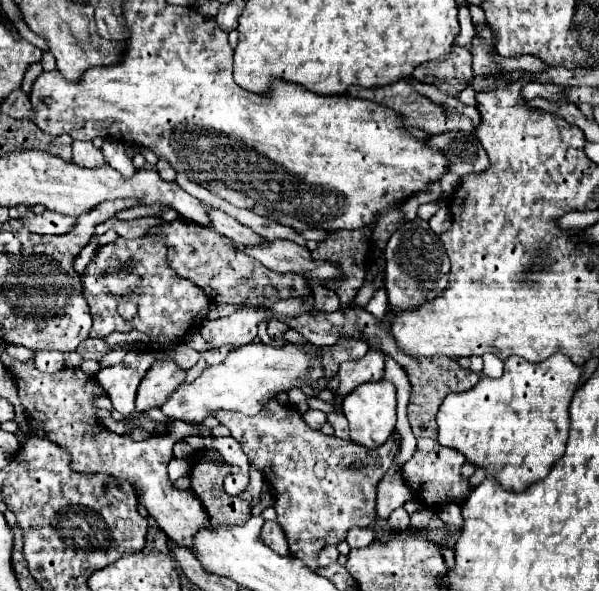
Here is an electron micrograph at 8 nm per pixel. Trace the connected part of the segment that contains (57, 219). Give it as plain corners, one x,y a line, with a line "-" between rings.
27,211
17,221
21,221
23,227
27,227
31,233
51,233
51,235
67,233
75,225
73,217
61,215
61,213
53,213
53,211
43,211
37,217
35,217
33,211

